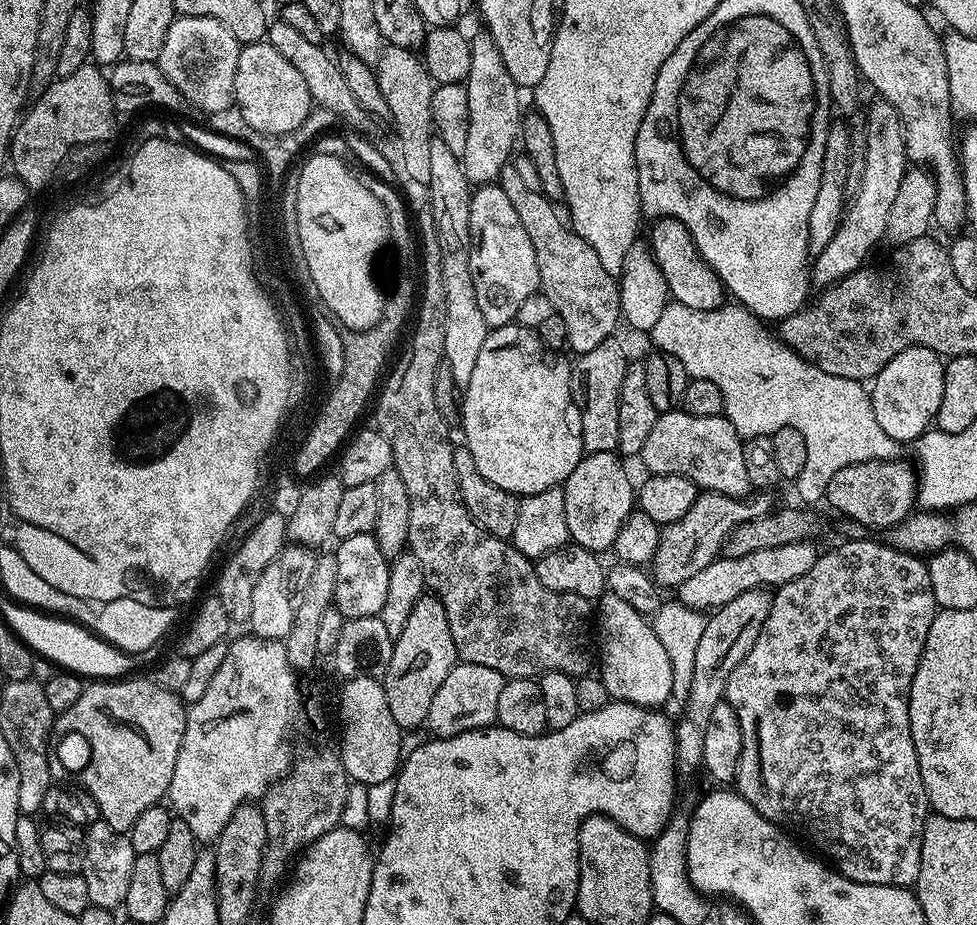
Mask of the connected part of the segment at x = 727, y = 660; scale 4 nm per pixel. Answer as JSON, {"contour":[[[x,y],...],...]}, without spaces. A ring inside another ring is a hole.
{"contour":[[[767,588],[746,590],[738,598],[726,602],[726,606],[715,609],[703,621],[700,628],[701,638],[694,650],[693,666],[690,671],[692,681],[688,684],[688,701],[684,704],[684,717],[680,725],[675,725],[676,734],[676,766],[681,777],[692,776],[703,765],[702,741],[706,739],[706,722],[710,722],[710,714],[714,706],[725,699],[724,691],[728,685],[730,674],[734,674],[734,666],[750,654],[750,646],[758,642],[758,634],[770,614],[773,593]]]}

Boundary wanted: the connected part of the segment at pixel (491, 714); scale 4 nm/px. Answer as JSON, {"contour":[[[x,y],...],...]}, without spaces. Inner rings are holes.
{"contour":[[[456,663],[450,674],[446,674],[442,686],[438,686],[438,694],[434,694],[434,702],[430,702],[426,728],[432,731],[433,737],[443,738],[472,732],[475,728],[495,725],[498,698],[502,695],[502,686],[505,682],[505,676],[498,674],[498,670],[490,670],[490,666]]]}

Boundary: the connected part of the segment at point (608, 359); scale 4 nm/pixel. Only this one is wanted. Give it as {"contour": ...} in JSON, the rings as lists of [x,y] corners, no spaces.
{"contour":[[[616,338],[598,342],[594,350],[581,352],[571,365],[572,397],[580,411],[582,422],[582,446],[585,453],[616,452],[618,449],[618,394],[622,390],[622,378],[626,378],[626,370],[630,357],[624,353],[622,345]]]}

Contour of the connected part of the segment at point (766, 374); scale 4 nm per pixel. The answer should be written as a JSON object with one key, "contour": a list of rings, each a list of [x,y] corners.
{"contour":[[[670,302],[662,318],[658,318],[657,324],[652,327],[650,339],[659,351],[674,354],[691,379],[706,378],[706,382],[714,382],[714,386],[722,390],[724,415],[742,438],[771,436],[782,430],[782,426],[794,426],[794,430],[800,431],[802,438],[806,438],[806,466],[802,466],[802,474],[795,480],[794,488],[800,495],[801,505],[816,506],[812,504],[825,499],[830,478],[834,478],[838,470],[871,460],[895,460],[901,455],[901,445],[890,438],[882,426],[878,426],[874,418],[872,393],[861,381],[838,378],[838,374],[818,370],[818,366],[806,362],[793,348],[786,346],[779,335],[772,333],[771,336],[768,328],[767,323],[743,304],[728,302],[703,312]]]}

